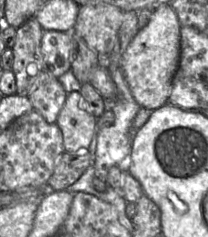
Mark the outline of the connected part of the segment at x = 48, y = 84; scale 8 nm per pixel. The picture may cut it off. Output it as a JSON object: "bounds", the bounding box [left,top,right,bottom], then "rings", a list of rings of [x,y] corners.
{"bounds":[28,70,67,123],"rings":[[[43,70],[35,79],[28,98],[33,109],[40,113],[48,123],[56,123],[67,95],[59,79]]]}

